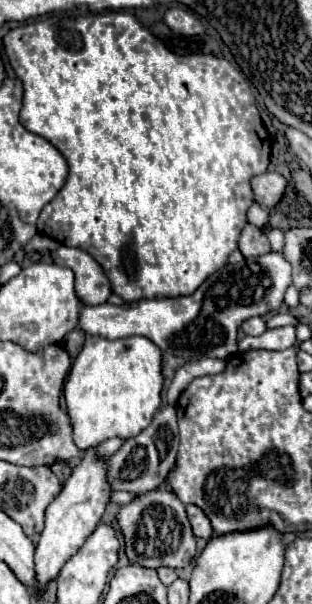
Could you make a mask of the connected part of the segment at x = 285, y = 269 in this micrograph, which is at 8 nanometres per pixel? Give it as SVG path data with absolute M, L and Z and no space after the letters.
M269 251L261 257L255 257L257 265L261 267L231 267L229 263L223 265L219 271L215 271L211 277L207 277L195 293L191 295L179 295L179 297L155 297L155 299L143 299L125 303L121 307L115 305L83 305L81 307L81 329L87 335L103 335L107 339L121 339L131 335L143 335L151 339L163 353L191 359L191 357L213 357L213 359L229 359L233 353L237 353L237 329L239 325L255 315L265 315L269 311L277 311L283 303L285 289L291 285L291 265L285 261L283 253Z

